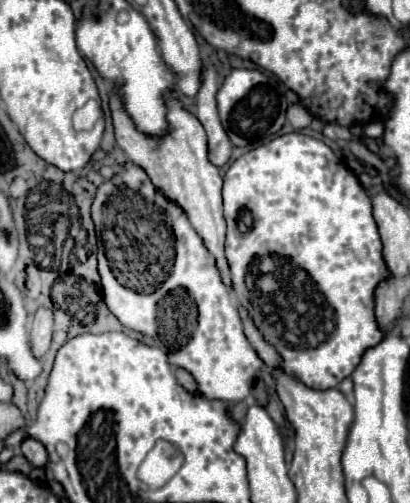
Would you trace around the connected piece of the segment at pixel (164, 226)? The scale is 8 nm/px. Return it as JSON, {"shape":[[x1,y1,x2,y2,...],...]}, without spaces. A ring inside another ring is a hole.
{"shape":[[127,162,113,178,105,180,93,200,91,214,97,232,97,270,101,276,103,300,117,320,141,334,151,334,155,344,169,354,169,364,185,368,199,384,199,394,209,400,227,400,229,404,245,400,251,392,257,372,263,368,263,360,249,344,239,310,231,300,231,290,223,284,215,258,203,244,203,238,189,224,187,214,167,196,163,196,145,170]]}

